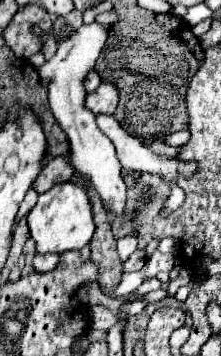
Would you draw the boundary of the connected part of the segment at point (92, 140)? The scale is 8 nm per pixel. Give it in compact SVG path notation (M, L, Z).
M97 22L83 24L77 28L71 38L63 40L59 44L59 54L55 54L49 62L36 68L40 78L49 80L49 106L63 128L63 132L69 138L69 164L83 174L89 184L93 194L97 194L109 214L123 214L123 208L127 204L127 186L121 178L121 164L115 154L113 142L97 128L95 124L95 114L87 112L83 100L85 100L85 90L83 90L83 78L87 72L95 66L95 60L99 58L101 50L108 38L108 29Z

